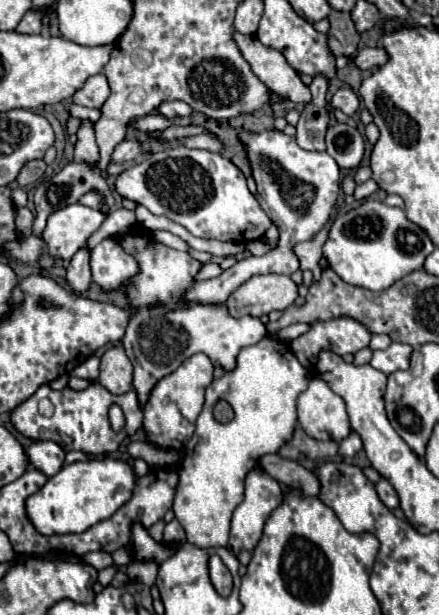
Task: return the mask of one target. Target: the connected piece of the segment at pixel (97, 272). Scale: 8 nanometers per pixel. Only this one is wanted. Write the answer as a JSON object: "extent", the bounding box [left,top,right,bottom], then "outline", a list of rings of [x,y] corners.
{"extent":[91,239,139,289],"outline":[[[103,239],[91,249],[91,273],[101,289],[119,289],[131,275],[135,275],[135,271],[139,271],[135,259],[127,255],[115,239]]]}

